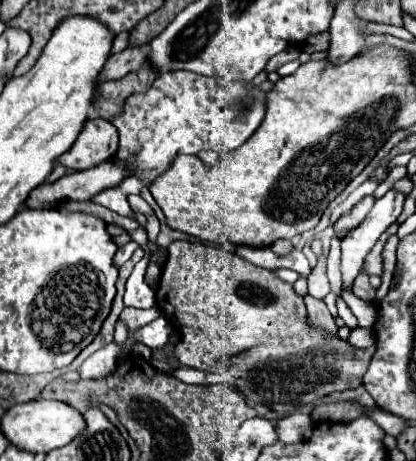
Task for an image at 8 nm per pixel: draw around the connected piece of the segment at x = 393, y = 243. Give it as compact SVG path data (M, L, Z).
M393 234L389 236L389 240L385 242L385 248L383 248L383 276L381 276L381 286L377 290L377 298L381 298L381 294L387 294L389 290L389 284L391 284L391 278L393 278L393 268L395 268L395 250L397 250L397 242L399 242L399 236Z

